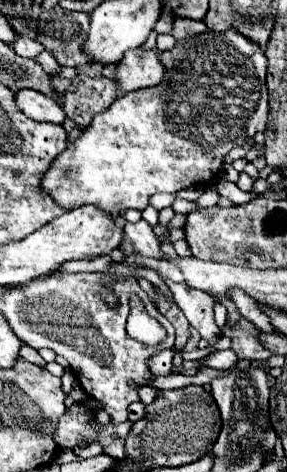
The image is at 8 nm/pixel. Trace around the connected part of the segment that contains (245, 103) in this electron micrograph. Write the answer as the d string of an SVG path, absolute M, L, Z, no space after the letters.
M204 32L200 36L194 36L194 38L186 38L186 40L180 40L172 50L168 52L160 52L160 62L164 64L166 68L166 74L162 78L162 82L158 86L152 86L152 88L142 88L142 90L134 90L134 92L128 92L120 98L116 98L112 102L110 108L106 108L104 112L100 112L98 116L94 116L94 122L80 134L80 138L74 142L72 148L64 150L50 166L50 170L46 172L46 176L42 178L42 190L46 194L52 196L52 200L68 210L68 208L78 208L78 206L84 206L84 204L92 204L96 206L100 212L104 212L106 216L110 218L120 218L128 208L136 208L136 210L144 210L148 206L148 198L152 194L158 194L158 192L168 192L168 194L174 194L178 190L184 190L184 188L190 188L190 186L202 186L202 184L210 184L218 178L220 170L222 170L222 164L224 164L224 156L244 144L246 138L252 138L256 132L264 132L266 130L266 118L268 118L268 88L266 88L266 56L264 52L260 50L258 44L252 44L250 40L246 40L242 34L238 32Z

